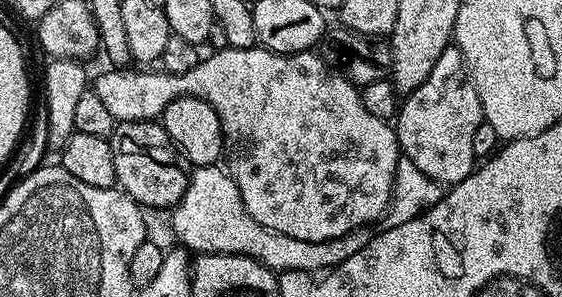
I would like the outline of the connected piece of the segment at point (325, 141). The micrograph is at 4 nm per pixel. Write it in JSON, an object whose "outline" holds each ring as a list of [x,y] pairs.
{"outline":[[[255,47],[252,49],[220,49],[211,52],[211,57],[203,56],[192,71],[184,71],[184,75],[172,75],[165,71],[158,73],[141,73],[138,67],[110,67],[107,73],[102,73],[98,78],[93,78],[92,91],[100,95],[107,110],[114,116],[115,122],[120,121],[153,121],[161,118],[164,107],[172,103],[177,97],[199,97],[201,101],[208,102],[216,111],[222,124],[222,147],[224,150],[224,168],[240,191],[240,199],[244,199],[244,207],[260,227],[268,227],[280,235],[288,235],[292,239],[304,239],[308,243],[320,243],[340,239],[354,229],[373,226],[373,221],[381,222],[387,209],[390,208],[390,198],[394,196],[394,180],[400,150],[398,135],[395,126],[384,119],[376,119],[364,107],[359,86],[346,78],[345,72],[338,73],[333,64],[327,63],[317,52],[304,53],[274,53],[271,49]]]}

